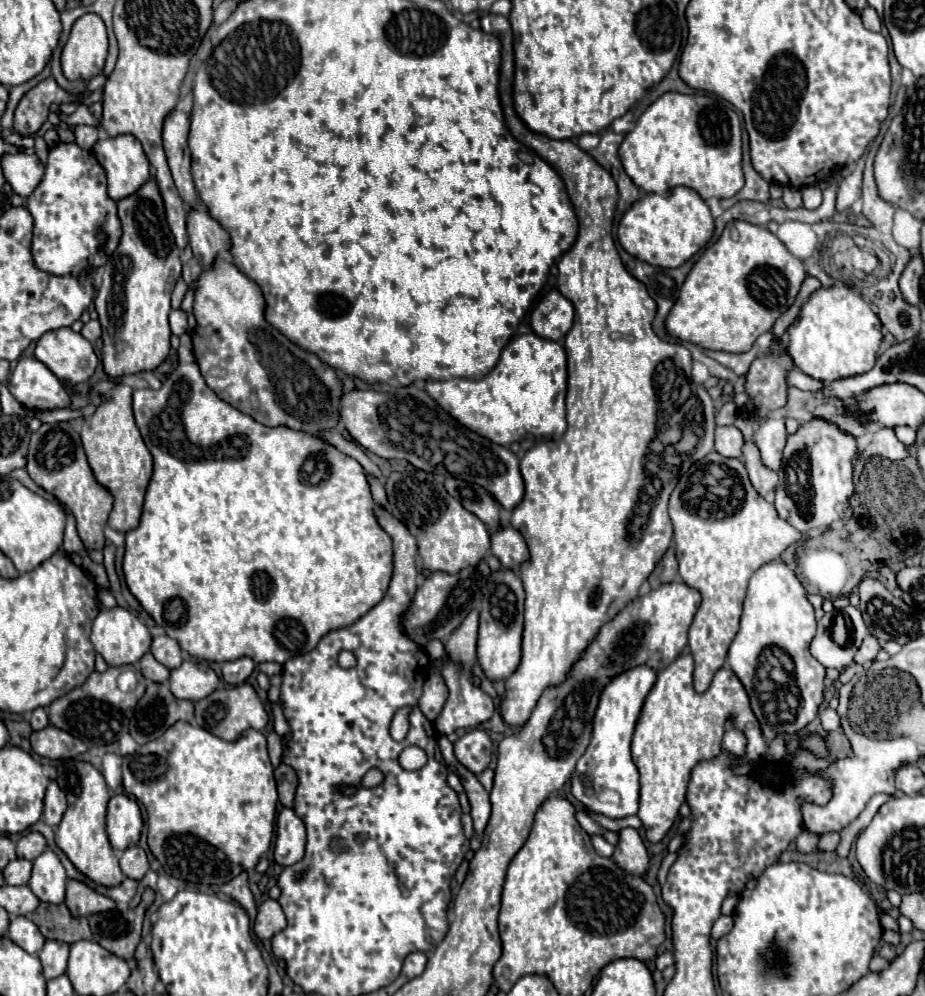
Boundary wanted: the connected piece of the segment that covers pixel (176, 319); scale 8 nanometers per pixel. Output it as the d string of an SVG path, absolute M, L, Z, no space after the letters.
M172 311L170 313L170 329L172 329L172 333L174 335L182 335L184 331L186 331L186 327L188 327L188 323L186 323L186 313L184 311Z

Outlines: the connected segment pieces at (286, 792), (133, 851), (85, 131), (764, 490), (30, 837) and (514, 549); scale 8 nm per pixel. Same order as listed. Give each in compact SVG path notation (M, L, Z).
M280 763L280 767L274 771L274 777L276 777L276 783L278 783L278 797L280 797L280 803L282 803L284 807L294 807L296 785L298 785L296 771L294 771L290 765Z
M134 845L134 847L128 847L122 855L120 855L120 869L122 873L128 877L128 879L136 879L140 881L146 871L148 871L148 857L144 853L142 847Z
M76 127L76 131L74 131L74 135L76 135L76 143L82 149L92 149L92 145L96 145L96 141L100 139L100 131L96 129L96 127Z
M752 441L744 443L744 465L748 469L748 475L750 475L750 481L752 481L754 489L762 497L768 497L768 493L772 489L776 489L776 485L778 485L778 475L762 465L760 453L758 453L758 449Z
M26 833L16 847L16 855L34 861L46 849L46 839L40 833Z
M500 525L498 529L490 531L490 541L492 541L492 553L500 559L500 563L506 569L518 571L520 563L528 559L528 547L522 535L506 525Z

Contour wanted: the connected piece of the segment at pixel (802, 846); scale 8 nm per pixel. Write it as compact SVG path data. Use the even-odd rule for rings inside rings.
M802 831L796 837L796 851L798 853L812 853L816 849L816 843L818 843L818 835L808 833L808 831Z

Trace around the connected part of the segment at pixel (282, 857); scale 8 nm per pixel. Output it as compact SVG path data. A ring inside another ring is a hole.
M282 809L276 823L276 845L274 859L278 865L288 867L304 857L306 829L300 817L292 809Z

